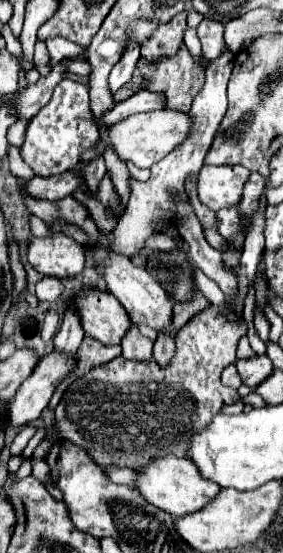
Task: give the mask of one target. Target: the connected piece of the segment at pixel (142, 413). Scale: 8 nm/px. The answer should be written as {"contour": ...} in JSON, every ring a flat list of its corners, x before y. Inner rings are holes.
{"contour":[[261,202,261,214,251,218,249,234,245,238,241,268,237,270,241,288,239,298,235,304,227,302,239,316,239,322,231,324,217,308,211,306,193,316,177,332,177,352,165,370,159,368,155,360,137,362,123,356,107,362,105,366,93,368,69,386,55,408,53,426,57,430,57,440,77,444,93,456,99,468,137,468,141,462,149,462,149,458,159,458,161,454,177,454,177,458,185,456,185,450,189,450,189,438,205,430,205,426,213,420,213,414,217,414,223,406,239,400,237,390,221,384,221,370,237,360,237,342,247,332,241,310,247,284,255,280,259,256,265,248,265,208,267,202]]}

